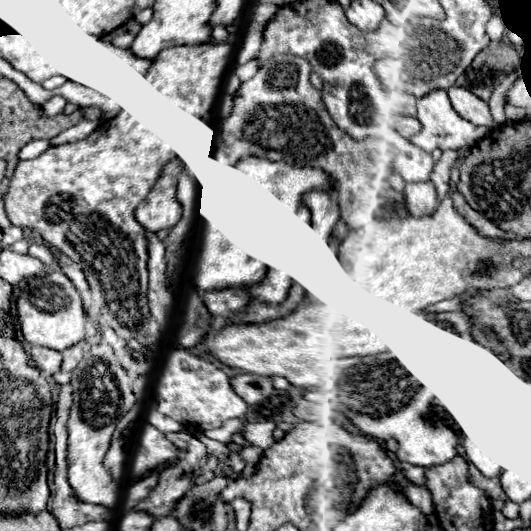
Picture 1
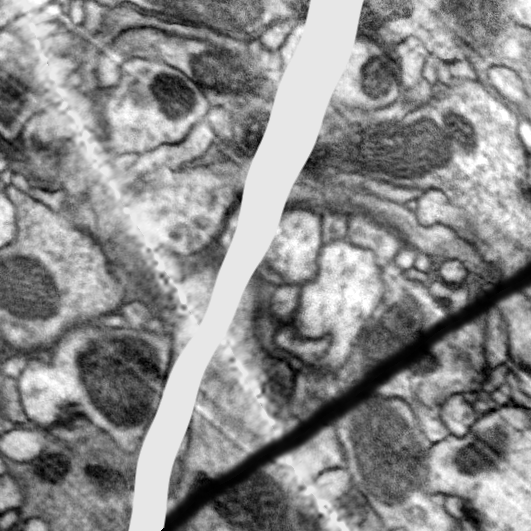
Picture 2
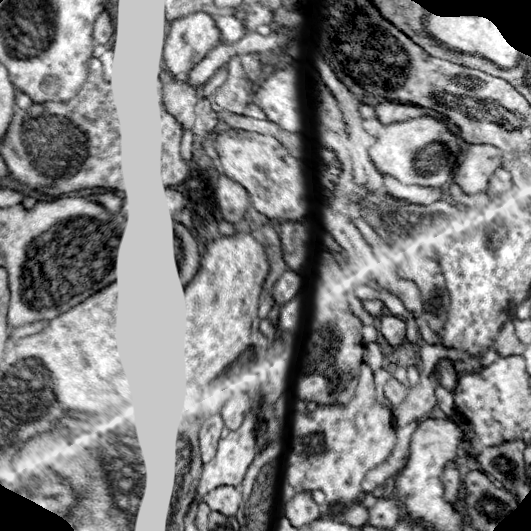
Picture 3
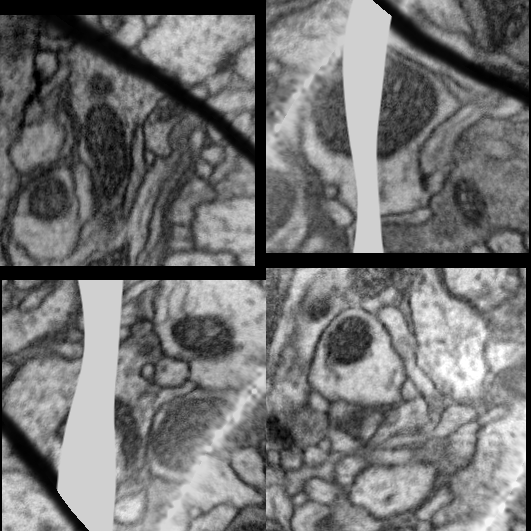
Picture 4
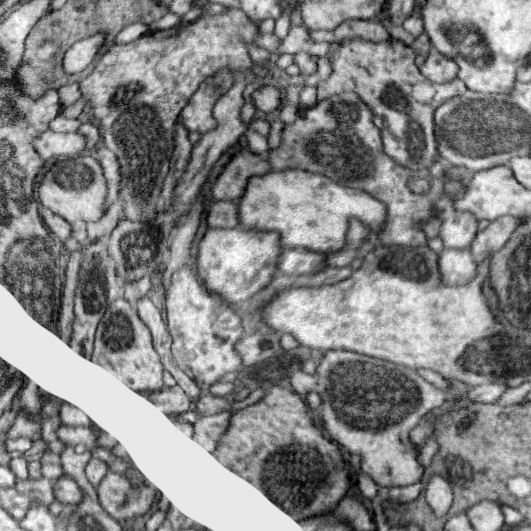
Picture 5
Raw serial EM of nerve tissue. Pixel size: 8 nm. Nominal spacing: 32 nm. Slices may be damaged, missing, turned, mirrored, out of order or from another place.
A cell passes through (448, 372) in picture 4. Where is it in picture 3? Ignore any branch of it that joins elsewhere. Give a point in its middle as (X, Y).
(278, 184)

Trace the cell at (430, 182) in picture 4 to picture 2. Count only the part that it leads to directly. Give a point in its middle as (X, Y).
(62, 432)

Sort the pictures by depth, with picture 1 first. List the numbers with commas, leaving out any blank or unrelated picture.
1, 2, 5, 3, 4

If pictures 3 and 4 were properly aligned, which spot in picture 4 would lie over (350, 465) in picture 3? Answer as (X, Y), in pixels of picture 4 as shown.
(71, 378)

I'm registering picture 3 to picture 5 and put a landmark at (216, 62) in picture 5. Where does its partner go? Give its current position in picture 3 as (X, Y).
(451, 318)

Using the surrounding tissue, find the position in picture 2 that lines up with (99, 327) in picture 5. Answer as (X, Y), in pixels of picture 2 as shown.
(176, 71)

